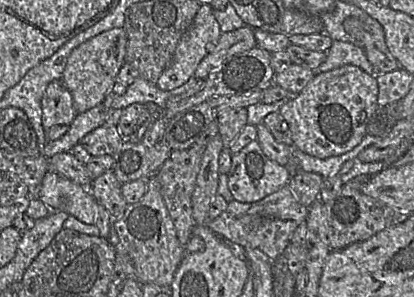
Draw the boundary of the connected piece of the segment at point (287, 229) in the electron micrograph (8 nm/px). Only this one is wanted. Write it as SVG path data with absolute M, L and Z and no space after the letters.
M286 185L258 202L241 203L233 200L217 219L208 223L208 227L230 244L238 244L244 249L259 249L275 260L283 255L291 236L306 220L307 214L308 207L298 201Z

